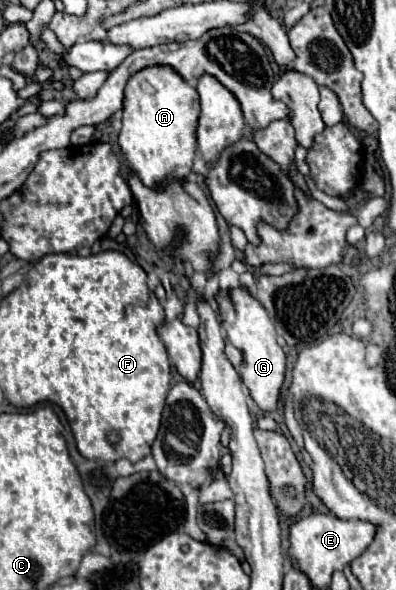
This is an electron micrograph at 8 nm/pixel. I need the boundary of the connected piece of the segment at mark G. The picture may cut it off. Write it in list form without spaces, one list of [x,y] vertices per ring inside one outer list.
[[[246,287],[220,289],[216,295],[216,301],[218,301],[218,317],[222,327],[226,329],[228,341],[242,351],[242,363],[238,373],[244,385],[248,387],[254,403],[262,411],[276,411],[278,395],[280,395],[280,387],[282,387],[284,371],[286,371],[286,355],[276,341],[274,323],[270,321],[262,303]]]

